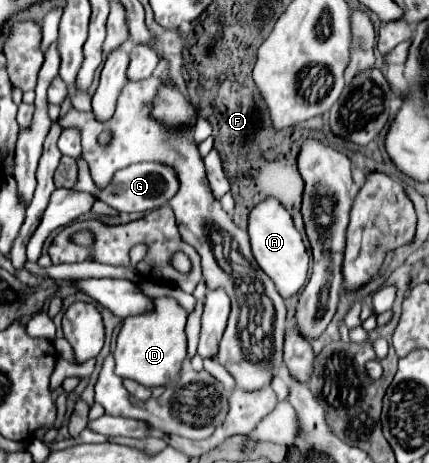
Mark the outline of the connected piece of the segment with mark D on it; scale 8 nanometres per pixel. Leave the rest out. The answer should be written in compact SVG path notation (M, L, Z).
M161 296L153 302L155 306L151 312L123 320L115 350L115 374L121 378L131 378L149 388L171 384L179 376L181 364L187 356L187 312L171 296Z

